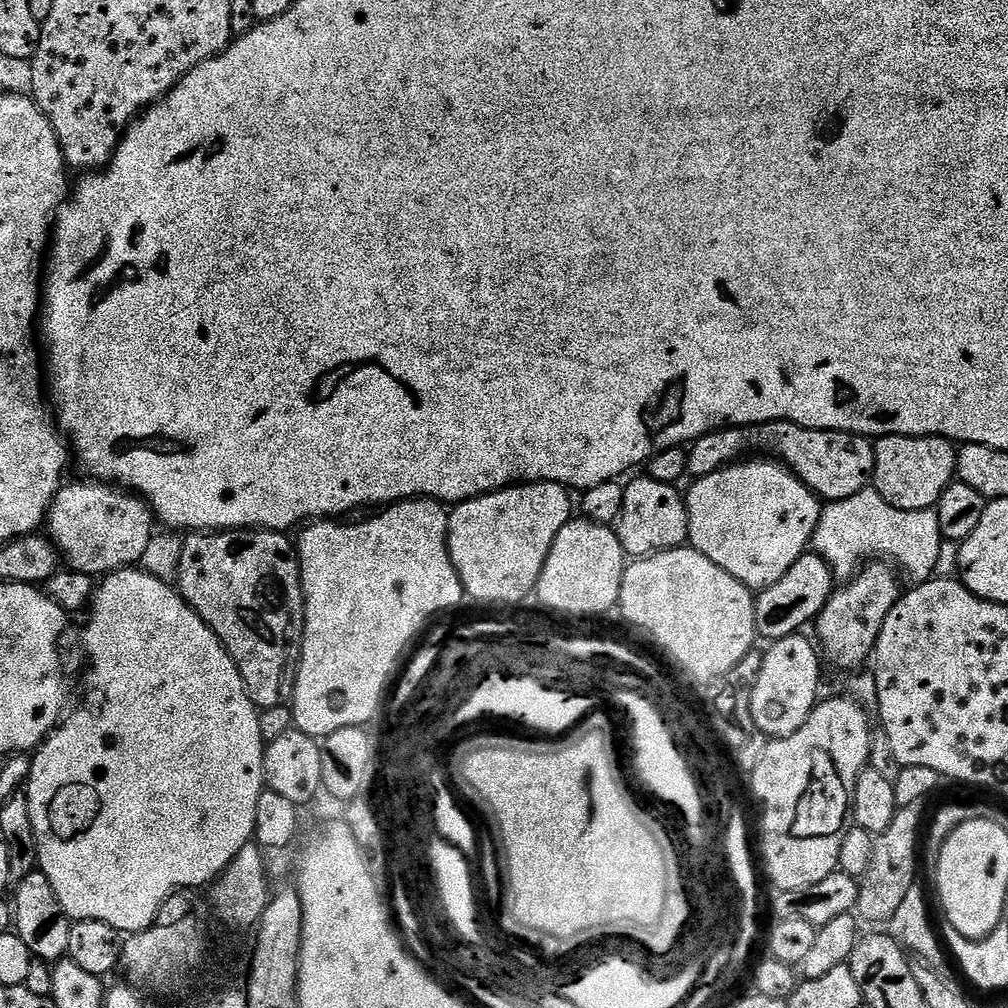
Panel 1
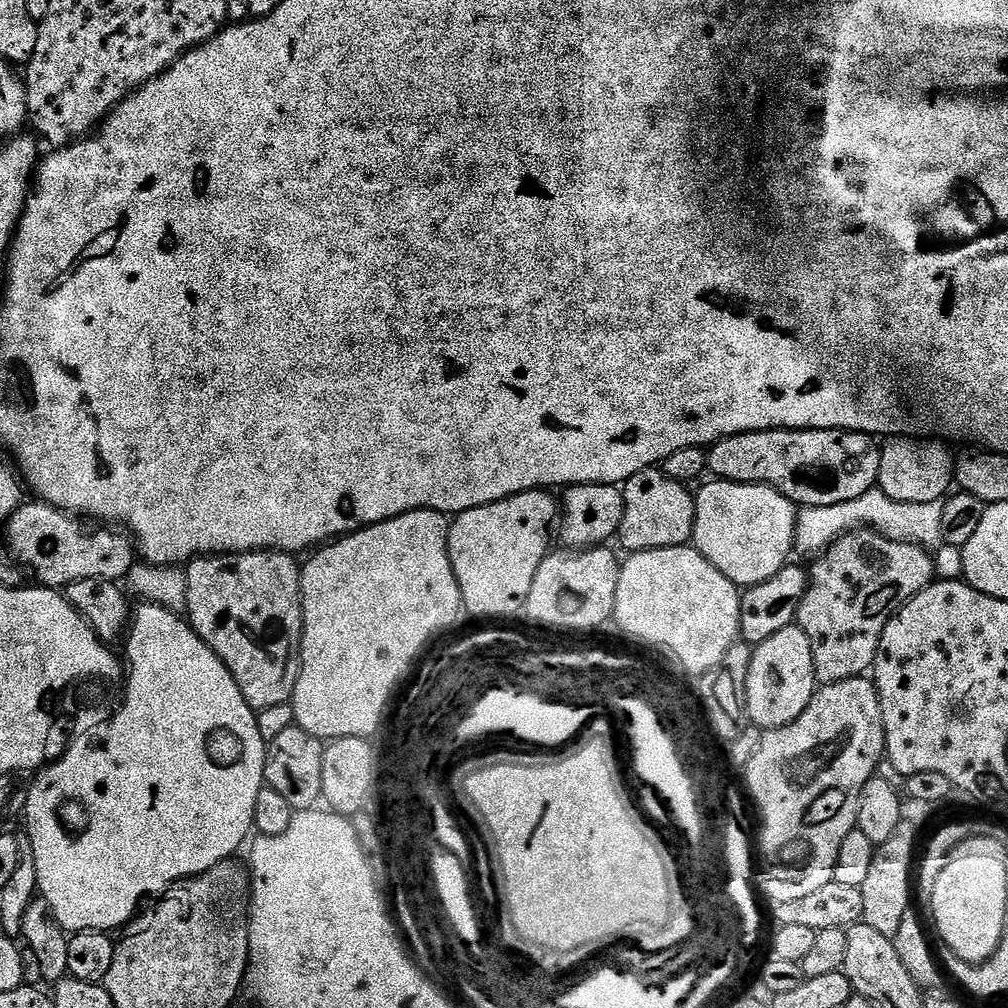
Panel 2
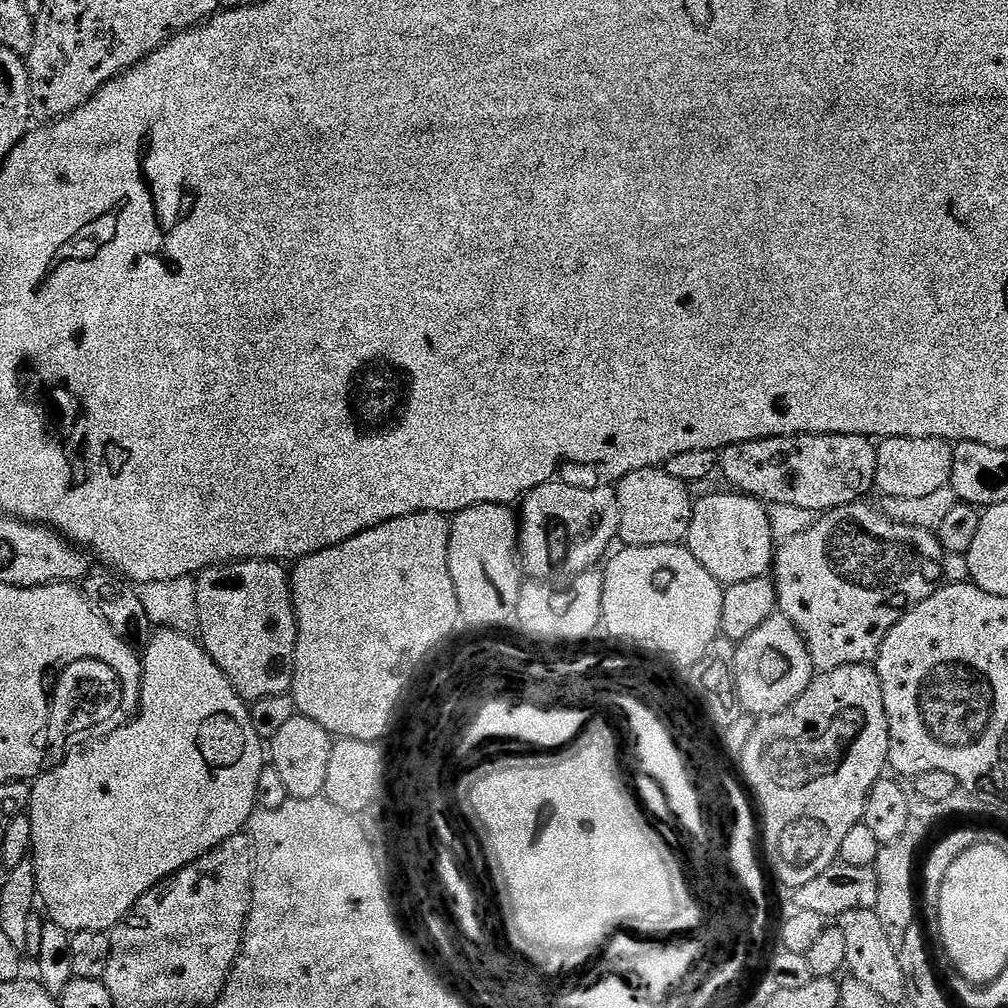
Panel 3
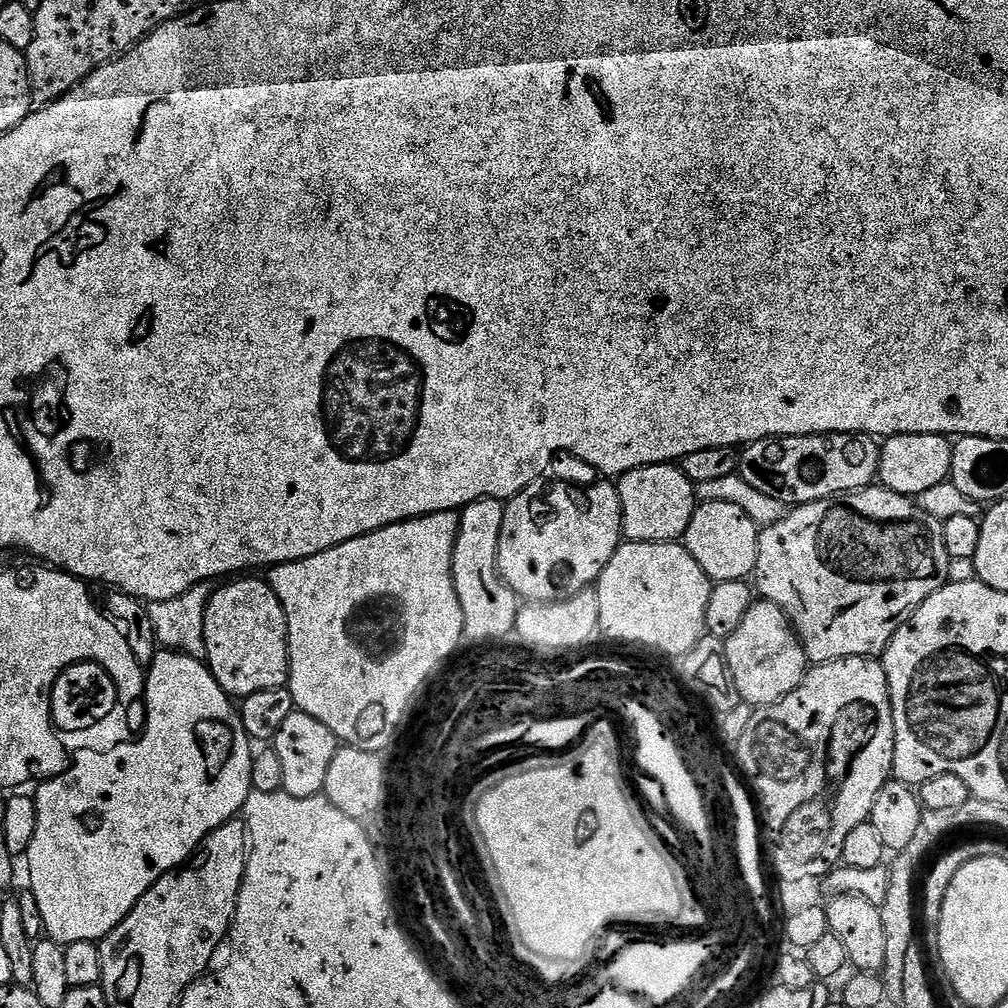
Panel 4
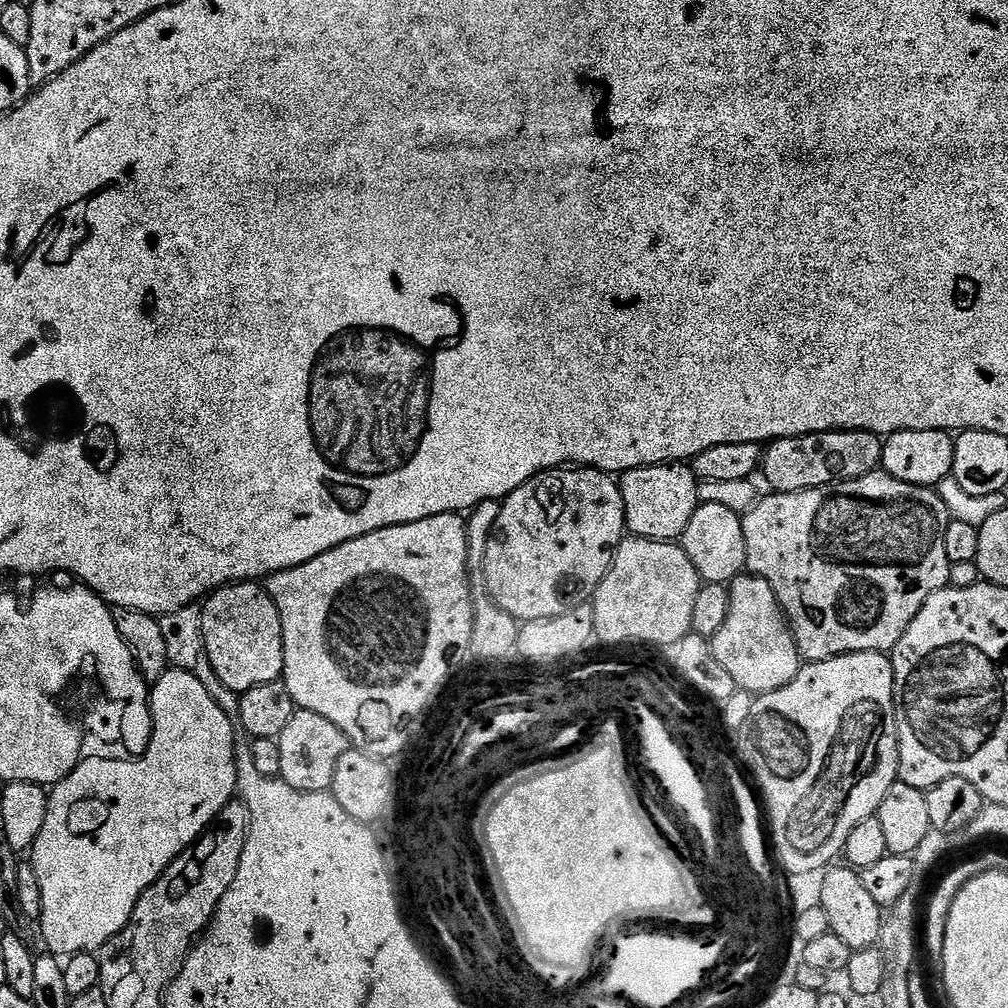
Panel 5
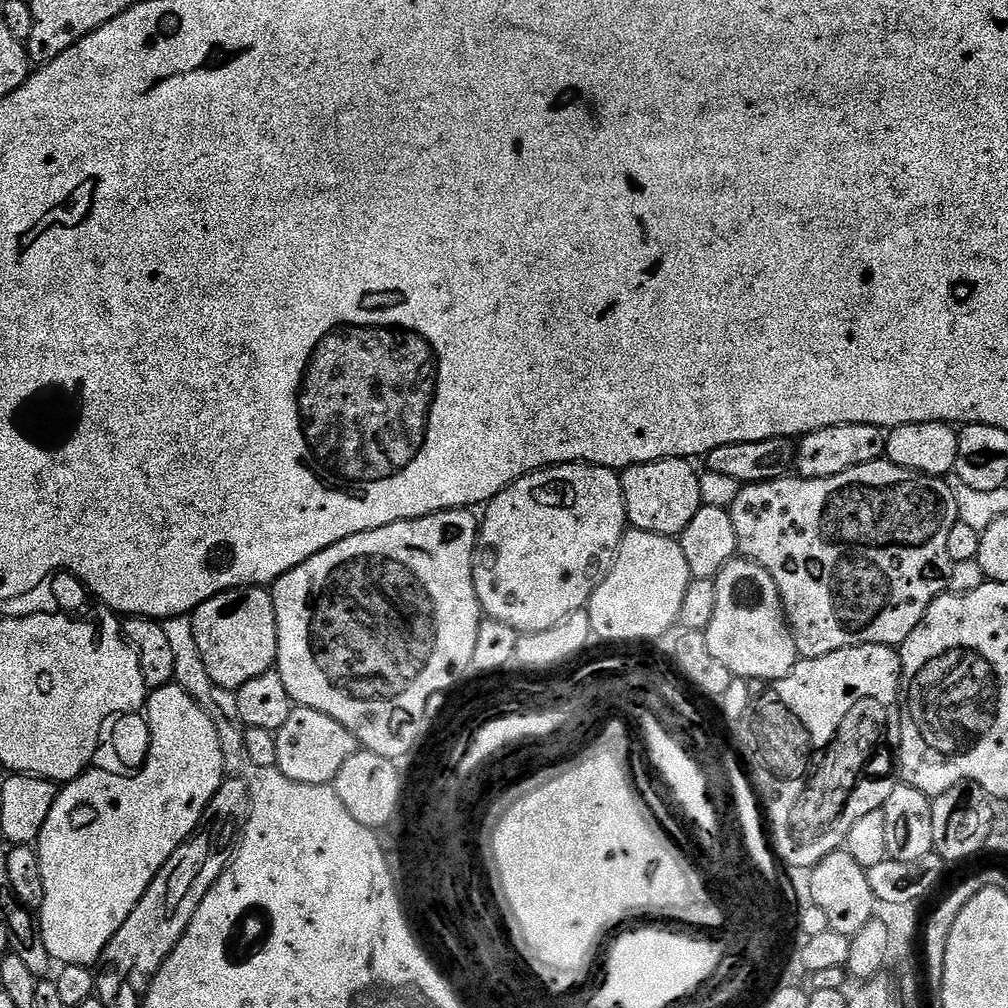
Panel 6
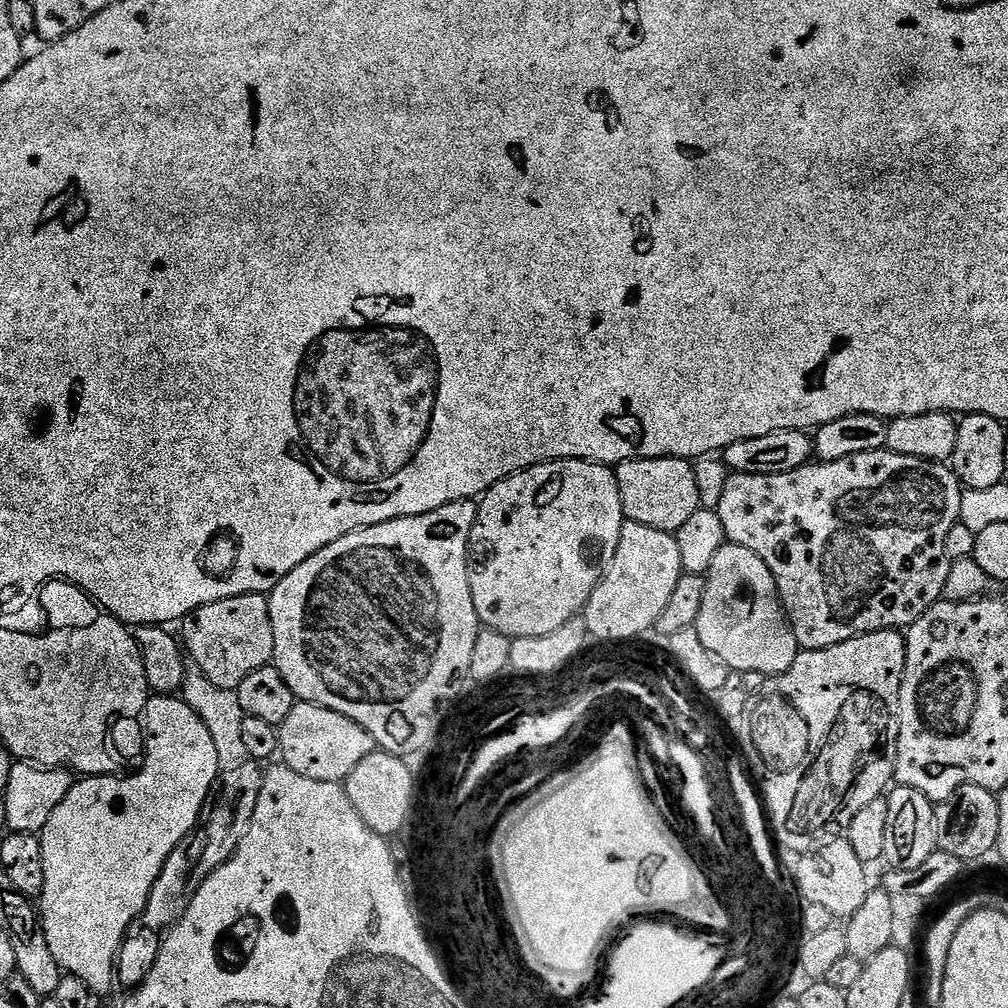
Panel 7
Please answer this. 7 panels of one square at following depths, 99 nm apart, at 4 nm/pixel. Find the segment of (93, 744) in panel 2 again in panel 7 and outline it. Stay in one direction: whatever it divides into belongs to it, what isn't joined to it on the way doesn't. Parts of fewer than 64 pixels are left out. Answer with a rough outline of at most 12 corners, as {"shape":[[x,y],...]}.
{"shape":[[179,695],[135,774],[85,776],[38,834],[38,920],[97,994],[192,834],[221,745]]}

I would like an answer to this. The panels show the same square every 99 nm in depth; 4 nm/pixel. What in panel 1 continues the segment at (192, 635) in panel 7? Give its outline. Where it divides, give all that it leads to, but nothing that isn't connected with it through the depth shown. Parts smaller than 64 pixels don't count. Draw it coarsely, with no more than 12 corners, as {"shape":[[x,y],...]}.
{"shape":[[263,530],[183,537],[178,591],[260,710],[291,701],[300,557]]}

